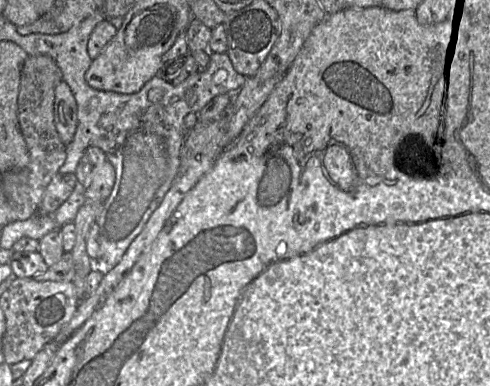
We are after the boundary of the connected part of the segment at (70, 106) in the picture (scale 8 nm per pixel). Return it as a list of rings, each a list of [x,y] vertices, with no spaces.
[[[61,81],[55,88],[54,122],[62,142],[67,146],[77,128],[77,103],[69,85]]]

